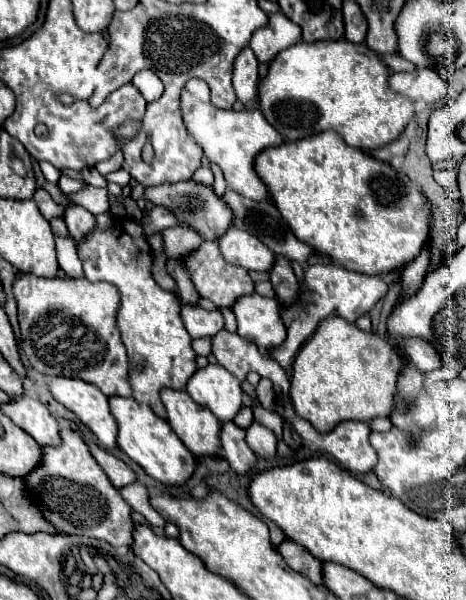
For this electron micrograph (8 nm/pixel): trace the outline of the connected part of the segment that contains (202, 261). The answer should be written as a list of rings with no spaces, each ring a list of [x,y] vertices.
[[[203,241],[203,245],[197,251],[181,257],[179,261],[183,263],[185,271],[189,273],[191,283],[197,289],[197,293],[201,297],[213,301],[217,307],[231,307],[233,301],[237,301],[239,297],[253,293],[253,281],[247,275],[247,271],[241,269],[241,267],[237,267],[237,265],[229,265],[221,257],[221,251],[219,251],[217,241]]]

